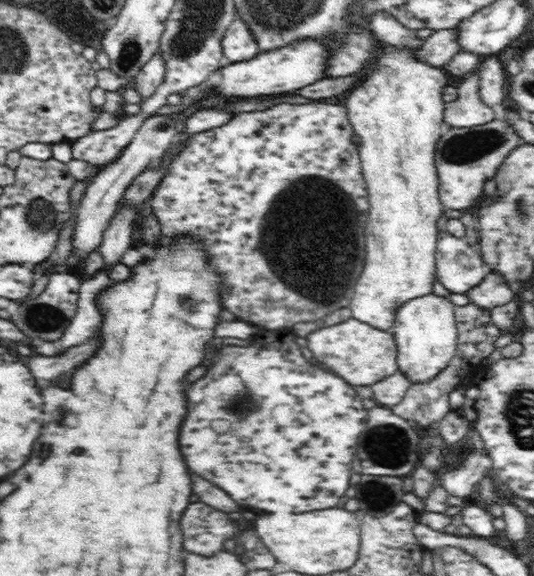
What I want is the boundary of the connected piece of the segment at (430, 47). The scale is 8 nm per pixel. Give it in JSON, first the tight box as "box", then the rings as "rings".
{"box":[420,30,461,67],"rings":[[[434,30],[432,35],[420,46],[420,60],[427,61],[434,67],[441,67],[450,62],[461,50],[457,42],[457,31]]]}

